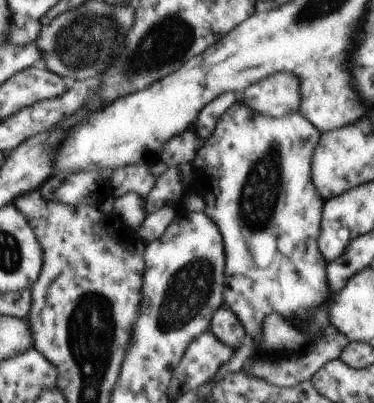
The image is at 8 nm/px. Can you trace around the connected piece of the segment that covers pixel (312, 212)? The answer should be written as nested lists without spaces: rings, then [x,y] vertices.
[[[242,99],[236,102],[232,108],[232,113],[228,113],[228,117],[224,117],[224,121],[219,121],[220,125],[216,125],[215,132],[212,137],[208,137],[208,141],[204,143],[204,149],[200,149],[200,157],[194,157],[196,161],[192,161],[193,167],[208,167],[206,169],[206,179],[208,189],[206,195],[203,196],[206,202],[204,213],[215,221],[219,226],[220,233],[223,235],[223,243],[226,247],[227,265],[224,272],[224,286],[226,287],[226,295],[224,295],[223,304],[226,304],[243,323],[244,331],[246,331],[245,341],[253,341],[256,337],[260,337],[262,331],[262,321],[266,315],[270,313],[278,313],[280,317],[284,317],[288,323],[296,325],[302,331],[302,323],[308,323],[314,315],[314,311],[326,301],[328,297],[328,281],[326,281],[326,263],[318,251],[316,239],[322,231],[324,197],[320,197],[320,193],[316,191],[315,183],[311,179],[311,163],[314,159],[316,148],[319,140],[322,139],[322,133],[319,128],[312,125],[311,121],[302,117],[302,114],[294,112],[281,118],[268,117],[268,115],[260,115],[254,113]]]

